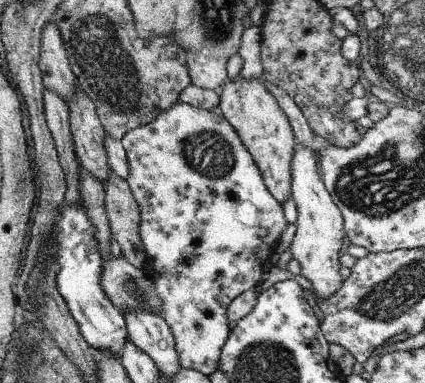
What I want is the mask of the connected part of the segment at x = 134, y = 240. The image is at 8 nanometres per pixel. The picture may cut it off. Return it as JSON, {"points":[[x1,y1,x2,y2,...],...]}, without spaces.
{"points":[[110,171,105,182,105,209,112,231,112,239,119,243,122,255,137,269,147,267,148,255,139,233,140,213,137,200,129,184]]}

